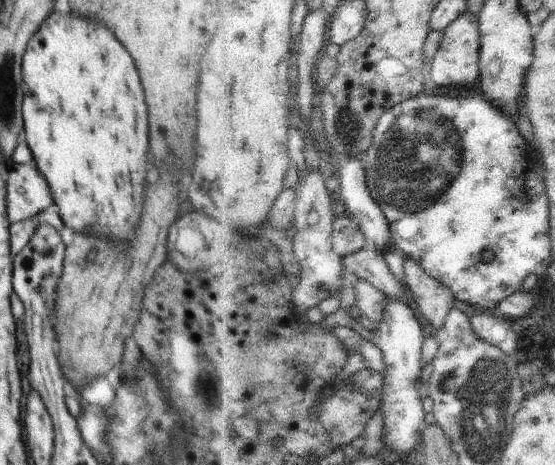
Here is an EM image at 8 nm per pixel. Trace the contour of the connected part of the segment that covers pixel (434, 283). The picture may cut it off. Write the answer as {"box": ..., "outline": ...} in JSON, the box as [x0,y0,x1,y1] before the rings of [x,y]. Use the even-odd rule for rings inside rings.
{"box":[405,258,458,327],"outline":[[[413,258],[405,264],[406,278],[412,295],[412,302],[420,317],[431,327],[446,327],[451,311],[455,309],[458,296],[448,285],[441,283]]]}

